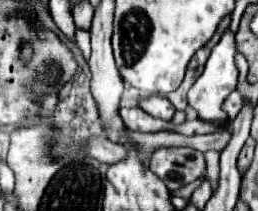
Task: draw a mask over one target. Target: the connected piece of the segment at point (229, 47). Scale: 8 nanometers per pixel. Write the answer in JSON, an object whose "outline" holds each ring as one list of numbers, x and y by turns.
{"outline":[[226,28,226,32,222,34,220,42,212,48,212,54,204,66,204,72,200,74,200,78,194,82,194,86,188,92,188,104,200,114,202,120,210,120,210,122,226,122,226,114,222,110,222,102,226,100,226,96,236,90,238,84,238,68,236,68,236,34]]}

